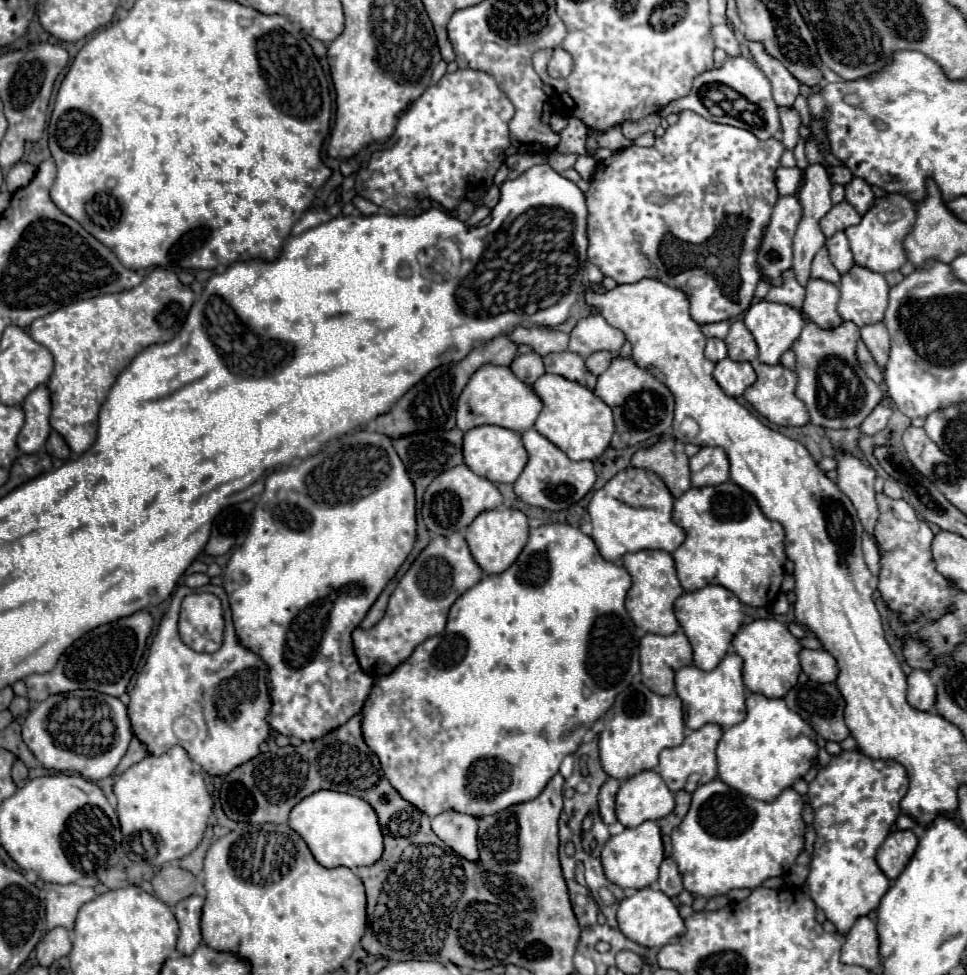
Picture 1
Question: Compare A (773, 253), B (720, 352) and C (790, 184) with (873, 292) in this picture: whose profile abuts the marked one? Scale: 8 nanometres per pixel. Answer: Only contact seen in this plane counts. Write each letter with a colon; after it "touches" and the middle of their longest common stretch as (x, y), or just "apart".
A: apart
B: apart
C: apart

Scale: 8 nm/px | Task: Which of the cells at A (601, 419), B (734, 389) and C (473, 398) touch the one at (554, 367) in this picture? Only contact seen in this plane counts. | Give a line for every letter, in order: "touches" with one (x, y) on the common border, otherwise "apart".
A: touches (563, 376)
B: apart
C: apart

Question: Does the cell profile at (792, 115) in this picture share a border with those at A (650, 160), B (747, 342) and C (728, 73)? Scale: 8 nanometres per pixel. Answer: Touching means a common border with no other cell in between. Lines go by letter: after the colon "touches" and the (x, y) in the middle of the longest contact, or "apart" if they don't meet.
A: touches (782, 143)
B: apart
C: touches (779, 119)

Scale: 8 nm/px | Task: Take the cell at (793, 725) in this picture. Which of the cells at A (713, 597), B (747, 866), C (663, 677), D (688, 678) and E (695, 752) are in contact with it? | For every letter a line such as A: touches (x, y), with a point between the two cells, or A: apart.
A: apart
B: touches (749, 795)
C: apart
D: touches (744, 716)
E: touches (716, 754)

